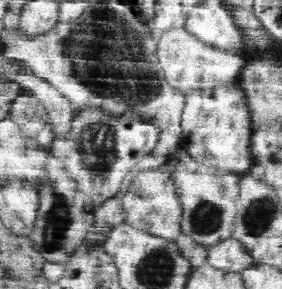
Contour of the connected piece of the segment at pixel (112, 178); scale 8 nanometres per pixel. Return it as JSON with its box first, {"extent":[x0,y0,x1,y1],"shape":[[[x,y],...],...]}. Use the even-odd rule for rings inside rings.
{"extent":[49,109,158,207],"shape":[[[86,109],[74,114],[72,134],[68,138],[54,137],[49,151],[66,162],[66,170],[78,182],[78,189],[91,198],[94,207],[100,206],[120,191],[130,167],[149,155],[158,132],[152,125],[140,122],[133,112],[110,116],[99,109]]]}

